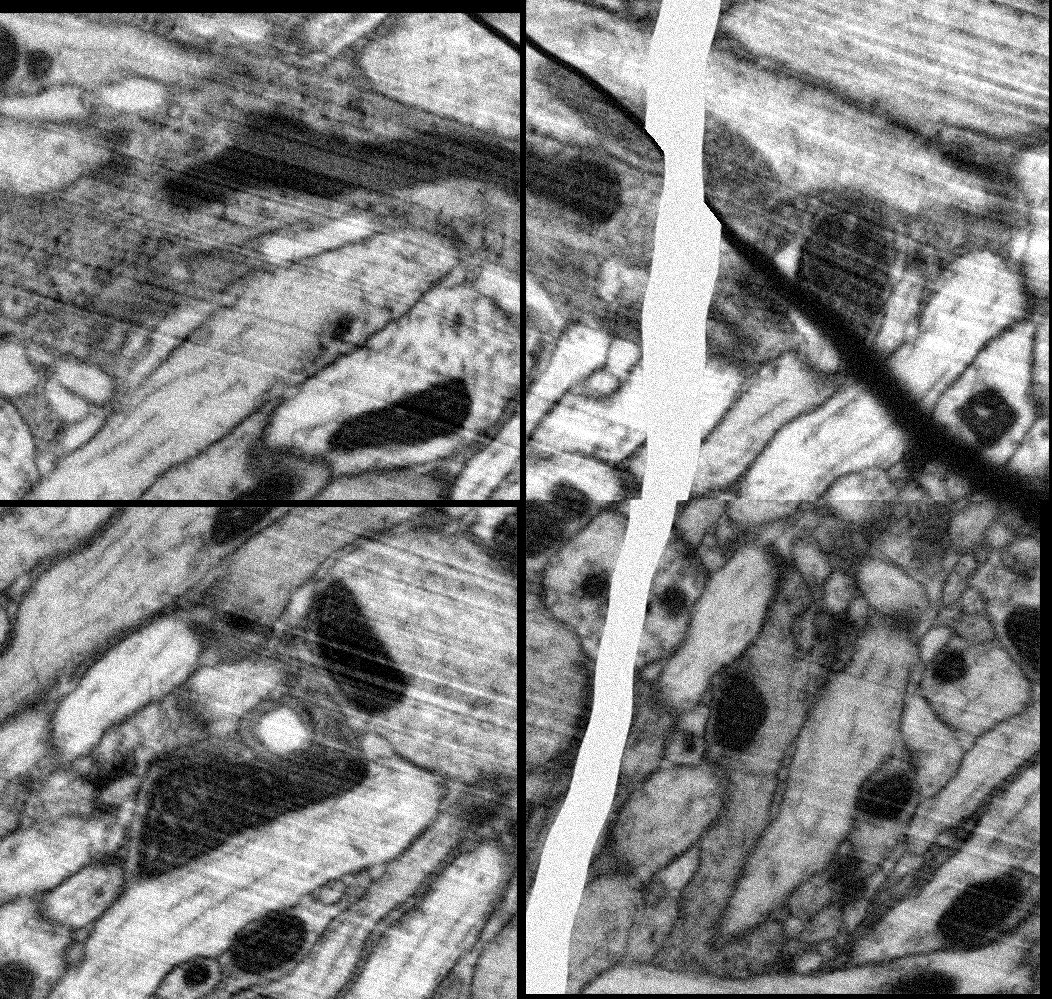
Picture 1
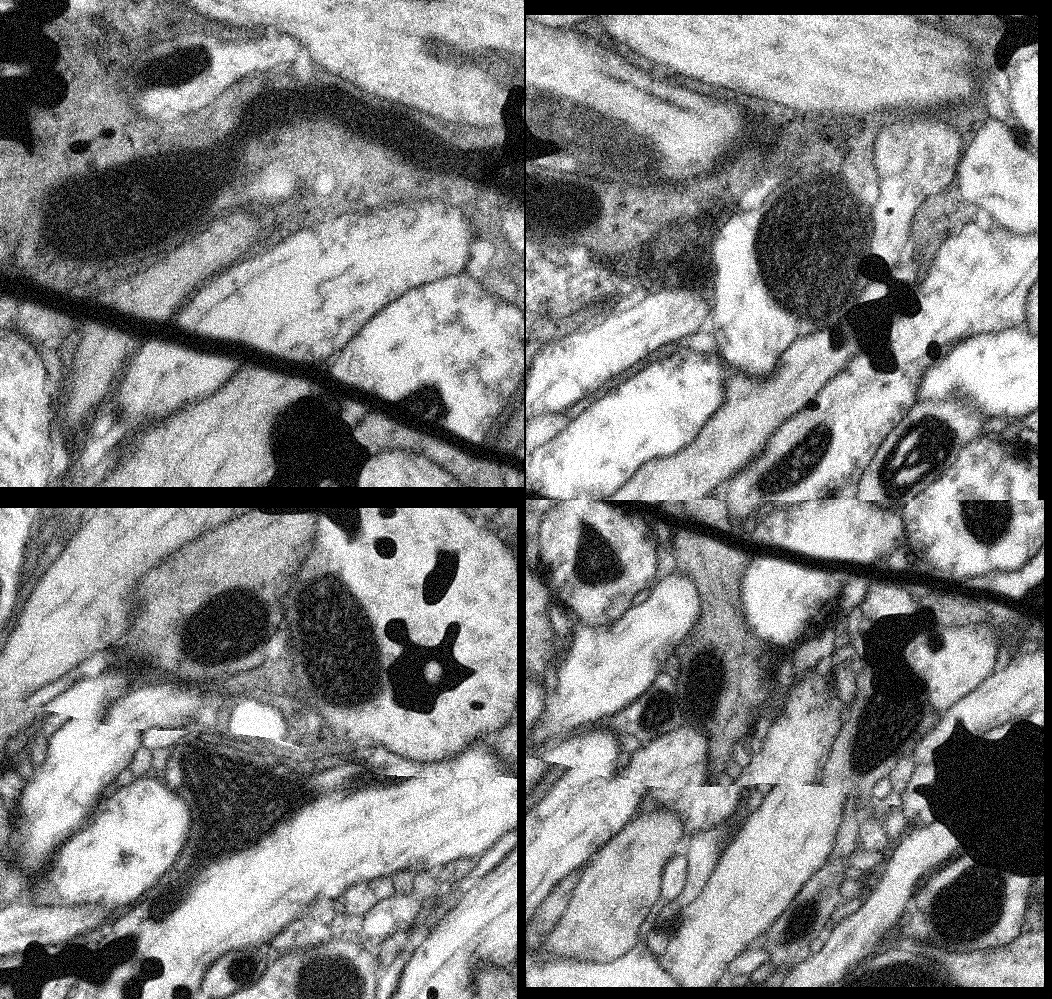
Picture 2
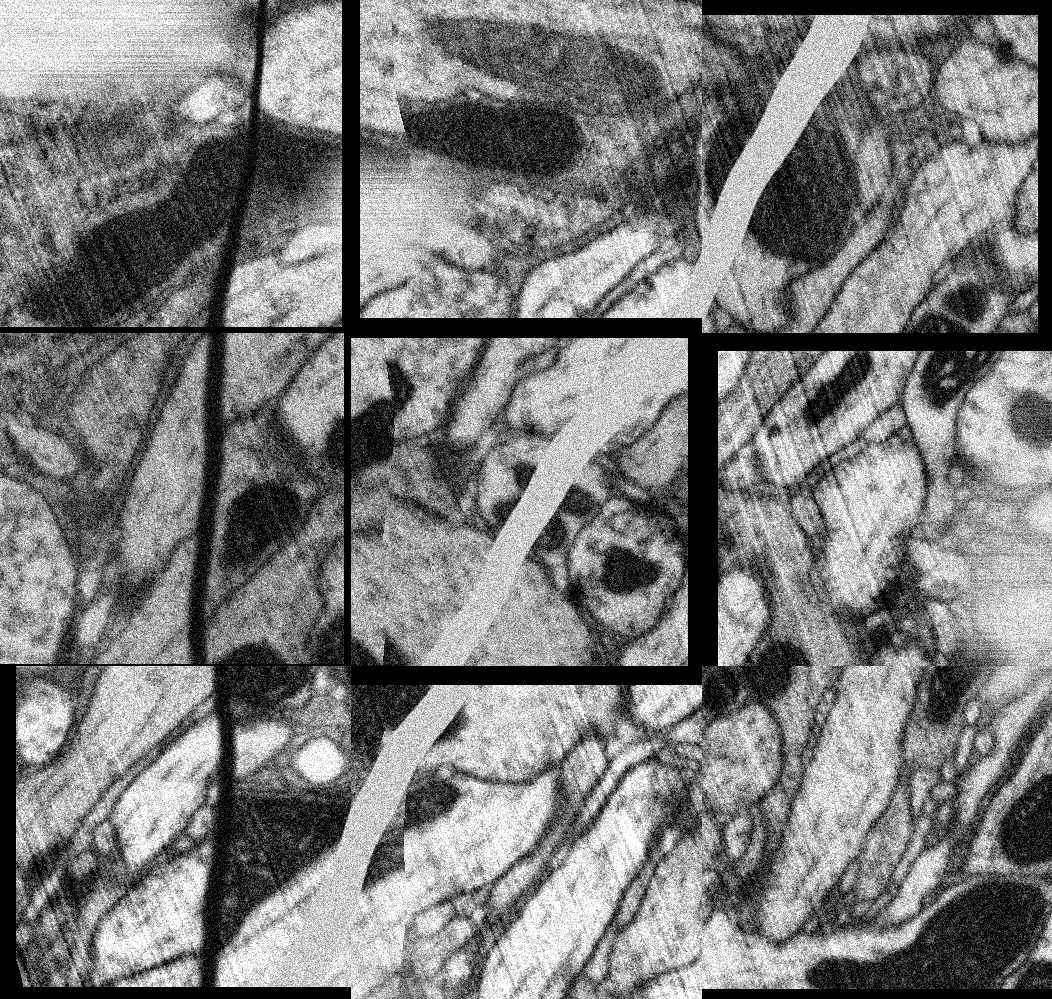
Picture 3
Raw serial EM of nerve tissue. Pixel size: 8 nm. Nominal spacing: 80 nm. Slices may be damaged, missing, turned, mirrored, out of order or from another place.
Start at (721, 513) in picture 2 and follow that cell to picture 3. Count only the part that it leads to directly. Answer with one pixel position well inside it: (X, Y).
(739, 474)

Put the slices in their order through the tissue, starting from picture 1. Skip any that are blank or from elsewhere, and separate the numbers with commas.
1, 3, 2

